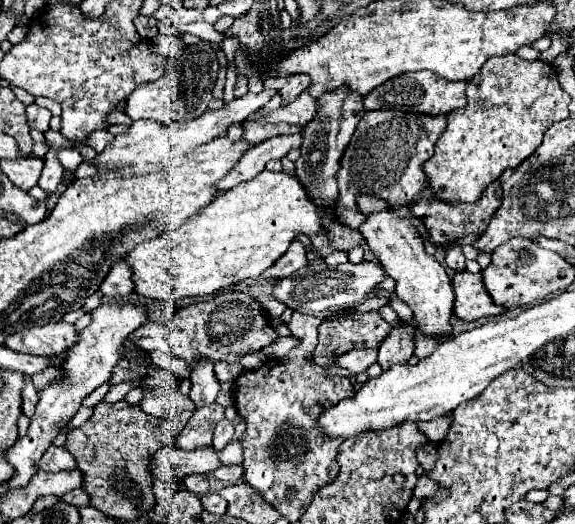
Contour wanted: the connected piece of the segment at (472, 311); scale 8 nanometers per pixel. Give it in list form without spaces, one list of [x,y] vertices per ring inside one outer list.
[[[457,271],[451,279],[451,285],[455,289],[455,315],[465,321],[473,321],[479,317],[489,315],[501,315],[507,311],[507,307],[493,305],[493,299],[489,297],[481,273],[469,273],[469,271]]]

